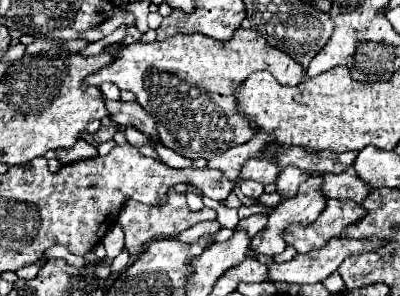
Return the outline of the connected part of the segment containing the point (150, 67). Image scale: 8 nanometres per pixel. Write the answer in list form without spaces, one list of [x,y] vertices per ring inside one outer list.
[[[238,29],[230,41],[216,41],[206,35],[174,35],[164,41],[154,41],[154,43],[132,43],[126,45],[120,51],[120,57],[100,69],[96,75],[88,77],[88,85],[102,85],[106,81],[118,85],[124,91],[132,91],[138,97],[138,103],[144,107],[148,115],[154,117],[160,141],[168,147],[174,149],[176,153],[188,157],[188,159],[212,159],[236,145],[242,145],[250,141],[256,135],[256,129],[248,125],[248,119],[236,111],[236,97],[234,89],[240,87],[246,77],[254,71],[266,69],[270,71],[280,85],[300,85],[304,81],[304,69],[300,63],[296,63],[290,55],[284,51],[268,45],[268,41],[254,29]]]

